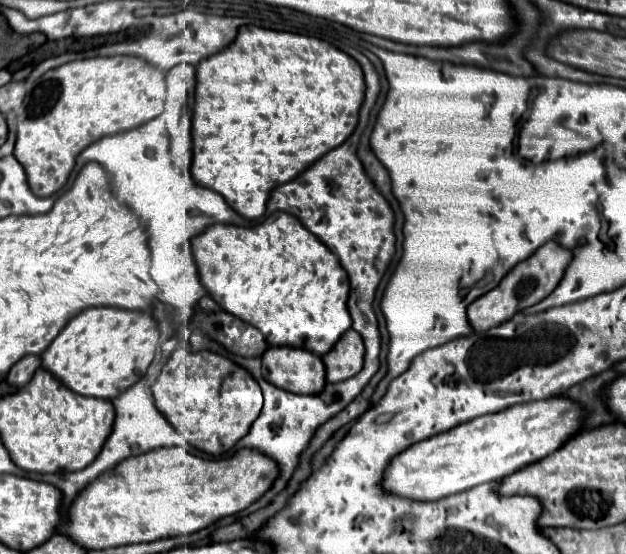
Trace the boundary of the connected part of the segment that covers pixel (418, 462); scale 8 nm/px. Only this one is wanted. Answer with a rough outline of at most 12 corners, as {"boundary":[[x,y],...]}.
{"boundary":[[563,397],[413,443],[383,489],[439,501],[503,479],[579,431]]}

